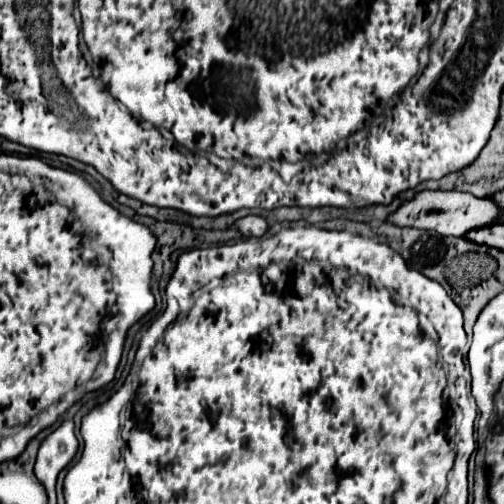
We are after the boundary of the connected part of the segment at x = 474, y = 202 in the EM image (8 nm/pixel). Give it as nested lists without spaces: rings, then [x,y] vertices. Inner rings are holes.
[[[419,192],[411,202],[405,202],[395,214],[389,216],[391,224],[411,226],[423,230],[437,230],[441,236],[465,236],[471,230],[493,226],[503,216],[497,202],[489,198],[477,198],[467,192]]]

